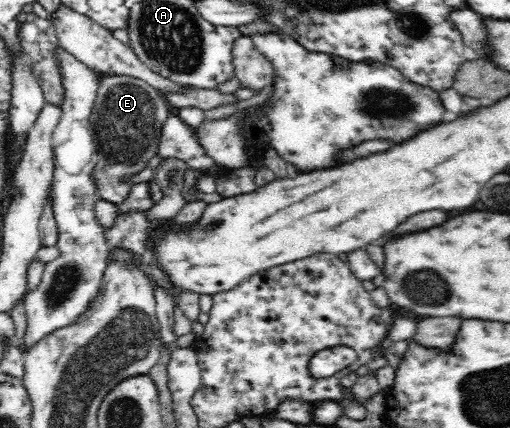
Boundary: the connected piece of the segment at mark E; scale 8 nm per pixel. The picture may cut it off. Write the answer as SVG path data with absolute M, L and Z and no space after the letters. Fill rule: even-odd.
M103 75L98 94L90 115L98 161L90 179L102 199L117 204L131 190L128 184L119 179L146 168L148 161L156 155L163 123L173 110L160 90L148 85L146 81L126 75Z

